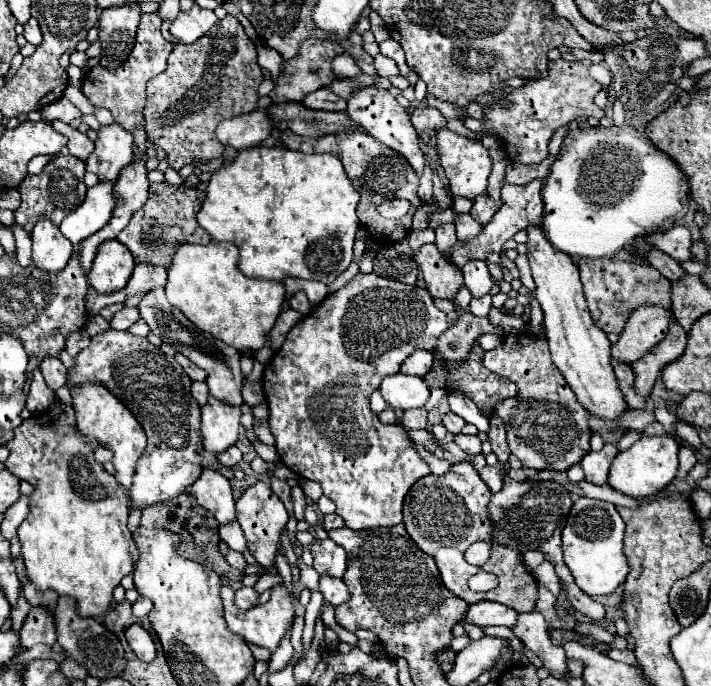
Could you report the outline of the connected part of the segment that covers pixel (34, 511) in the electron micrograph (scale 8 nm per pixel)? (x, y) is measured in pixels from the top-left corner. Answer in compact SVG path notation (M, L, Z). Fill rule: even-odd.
M57 404L55 408L51 408L47 414L39 414L37 418L29 418L29 420L23 420L21 426L15 428L15 436L13 440L7 442L7 448L11 450L9 458L5 460L5 468L15 474L17 478L21 480L27 480L35 486L33 494L31 494L31 512L29 516L25 518L25 522L19 526L19 540L21 540L21 554L23 554L23 560L25 560L25 566L27 566L27 578L31 580L31 584L37 588L37 590L55 590L59 596L69 596L77 602L77 614L85 616L85 618L93 618L93 616L103 616L105 610L111 608L111 602L113 602L113 590L119 586L121 578L131 574L133 572L133 560L131 560L131 552L137 548L135 546L135 540L127 528L127 516L129 516L129 496L127 492L123 490L123 486L103 470L103 466L99 462L93 460L93 450L97 446L95 440L87 440L85 436L81 436L77 430L75 430L75 412L71 406L67 404Z

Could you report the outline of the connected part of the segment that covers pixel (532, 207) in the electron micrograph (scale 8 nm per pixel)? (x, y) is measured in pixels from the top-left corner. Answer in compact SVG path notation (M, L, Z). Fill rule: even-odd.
M503 180L503 186L501 186L501 200L503 200L503 206L497 210L497 214L493 216L493 220L489 224L483 226L481 234L477 234L477 238L473 238L471 242L465 242L465 244L459 244L453 248L449 260L461 268L465 266L465 262L469 260L475 260L475 258L487 258L491 252L501 252L501 246L513 238L519 230L527 228L527 226L541 226L541 214L543 214L543 200L541 200L541 188L543 188L543 182L541 180L533 180L525 186L513 186L509 184L507 180Z

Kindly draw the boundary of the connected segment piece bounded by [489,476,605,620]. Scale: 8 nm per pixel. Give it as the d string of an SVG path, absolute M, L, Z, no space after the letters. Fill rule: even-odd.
M507 476L501 492L493 494L493 498L489 502L489 520L493 526L493 542L519 550L519 552L527 552L527 550L543 552L547 556L547 560L555 566L555 572L559 576L563 590L567 592L567 600L573 604L573 608L581 614L587 614L591 620L601 620L605 616L603 604L595 602L581 588L577 588L569 568L565 566L565 562L561 558L561 530L565 528L565 520L571 510L571 504L573 502L569 498L569 492L557 482L515 482Z

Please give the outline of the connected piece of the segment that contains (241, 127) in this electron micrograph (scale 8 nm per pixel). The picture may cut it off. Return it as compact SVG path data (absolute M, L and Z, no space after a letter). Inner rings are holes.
M255 110L251 114L241 114L237 118L221 120L215 136L223 146L231 146L235 150L259 146L271 134L271 120L265 110Z

